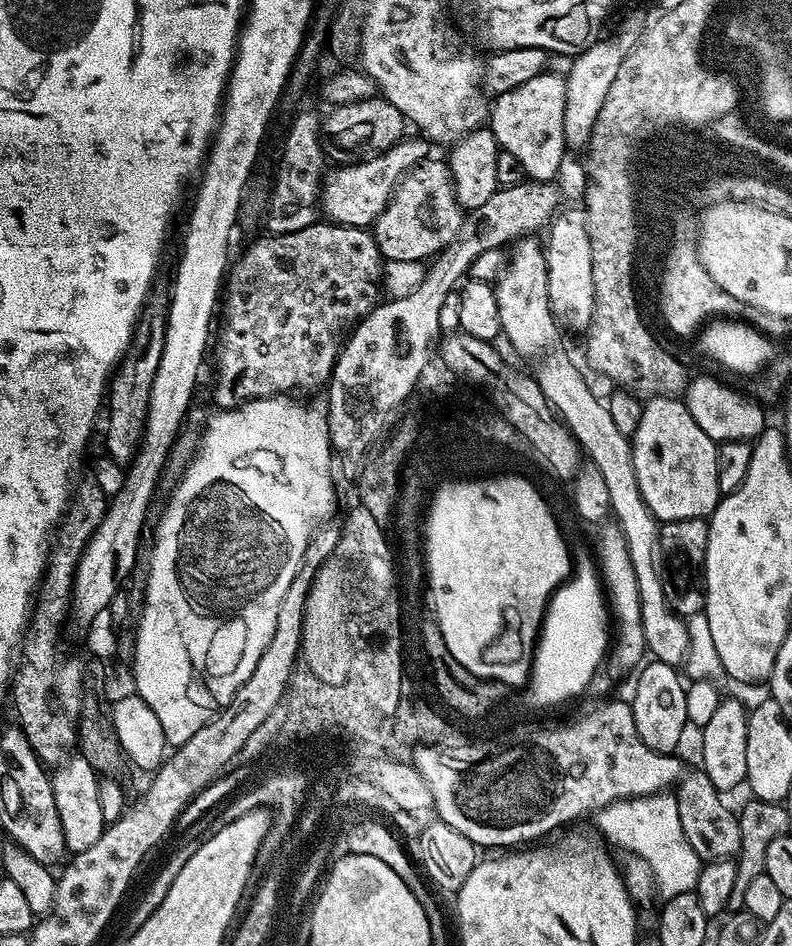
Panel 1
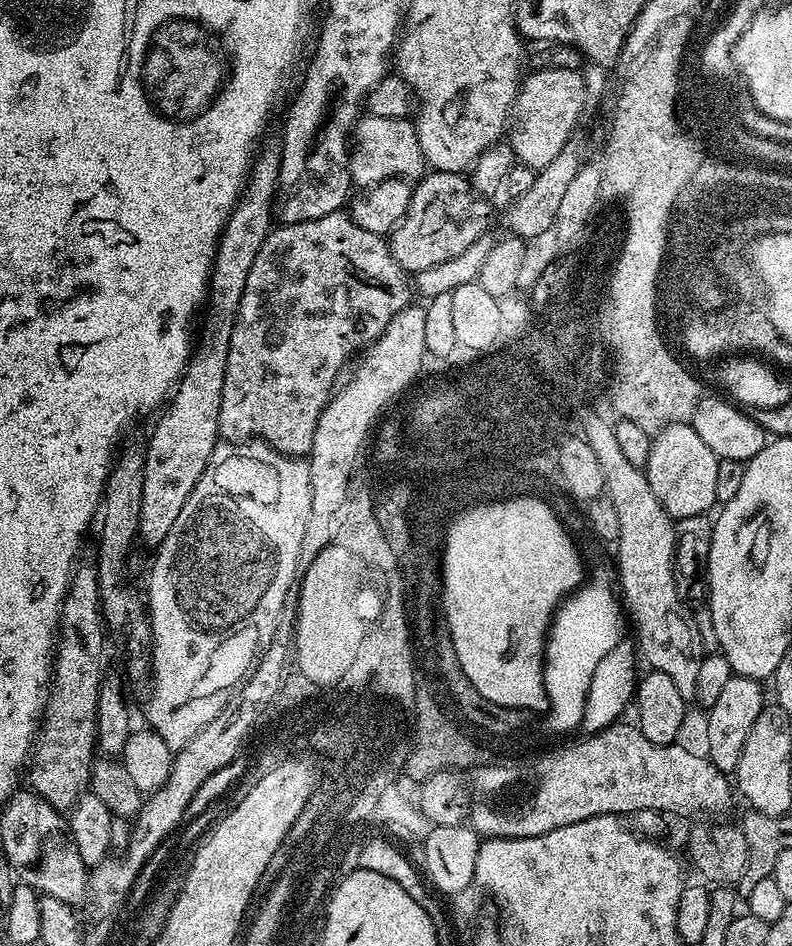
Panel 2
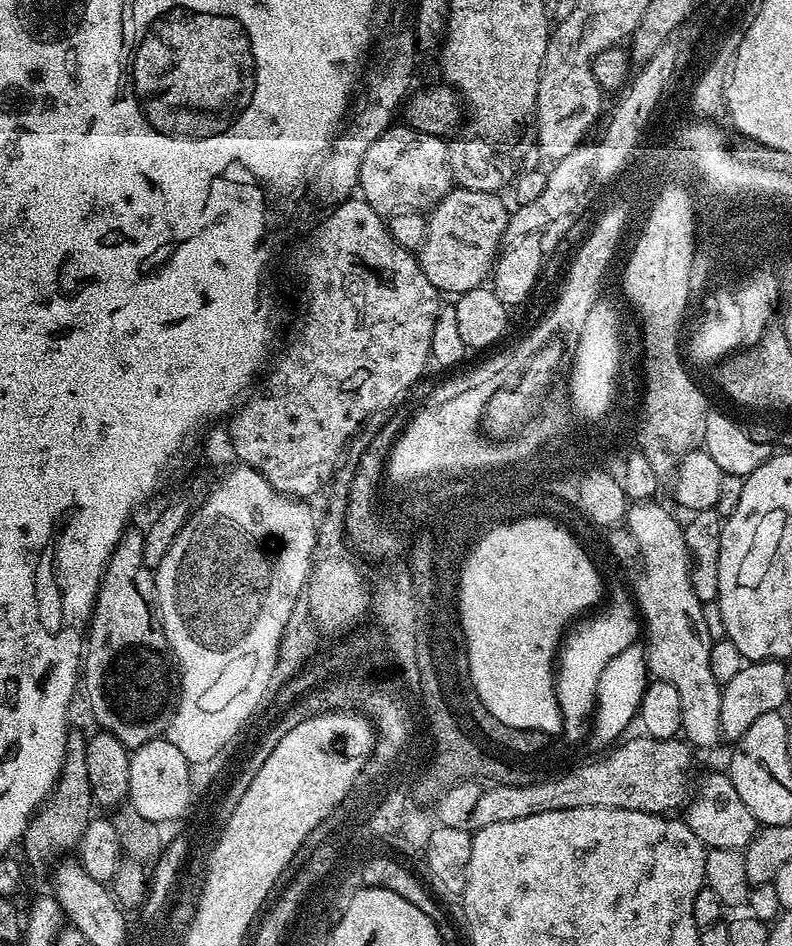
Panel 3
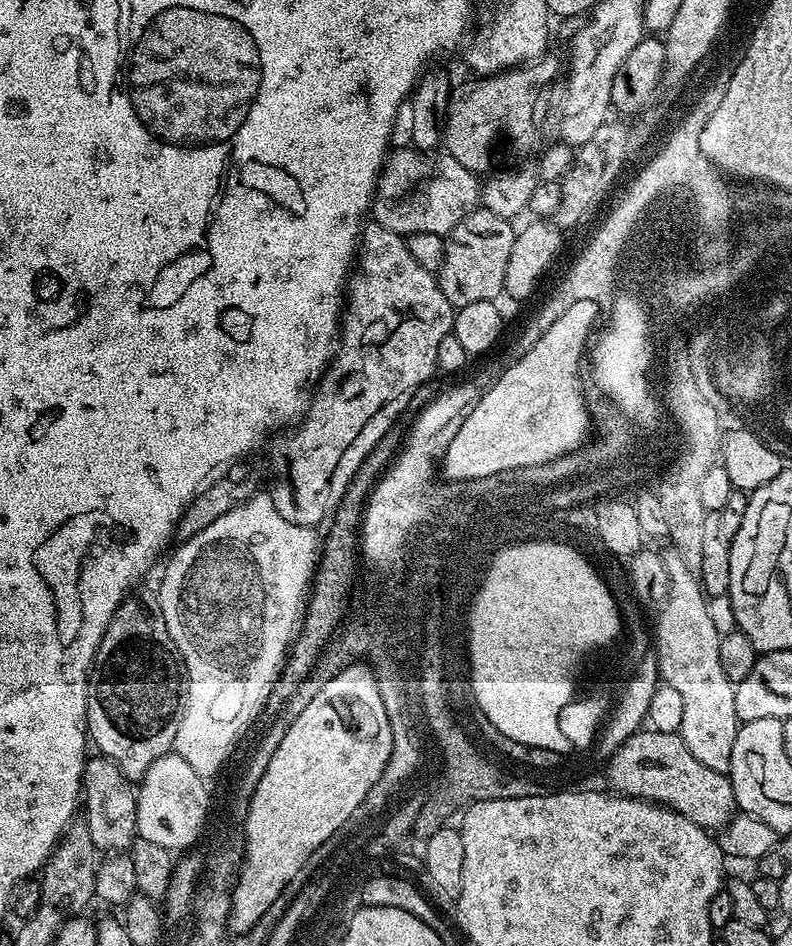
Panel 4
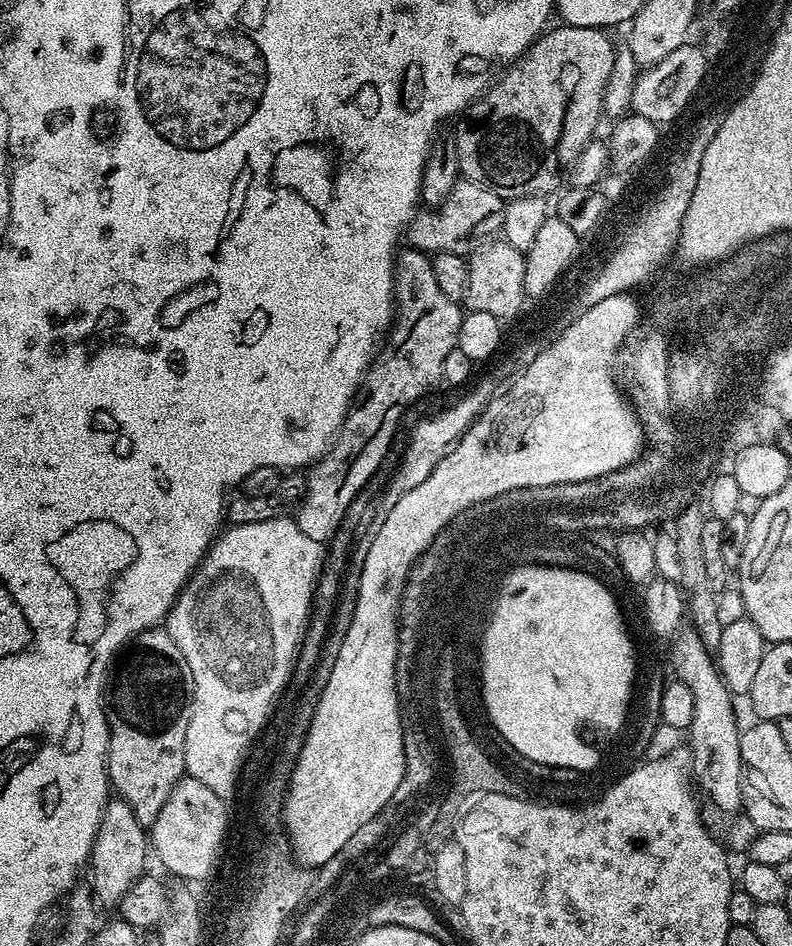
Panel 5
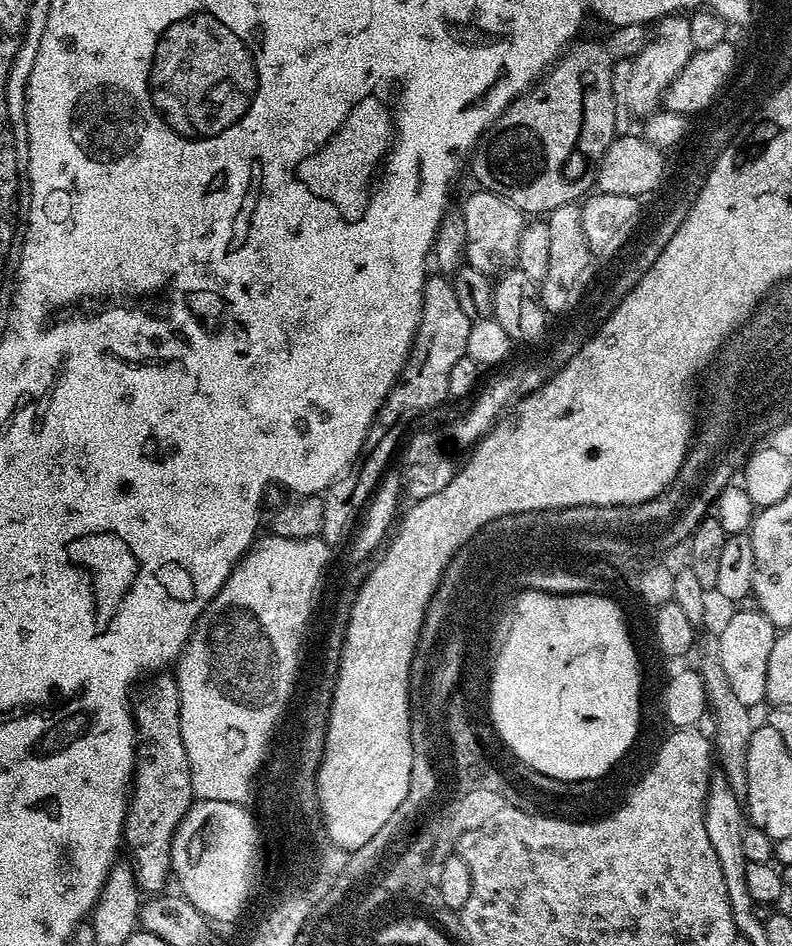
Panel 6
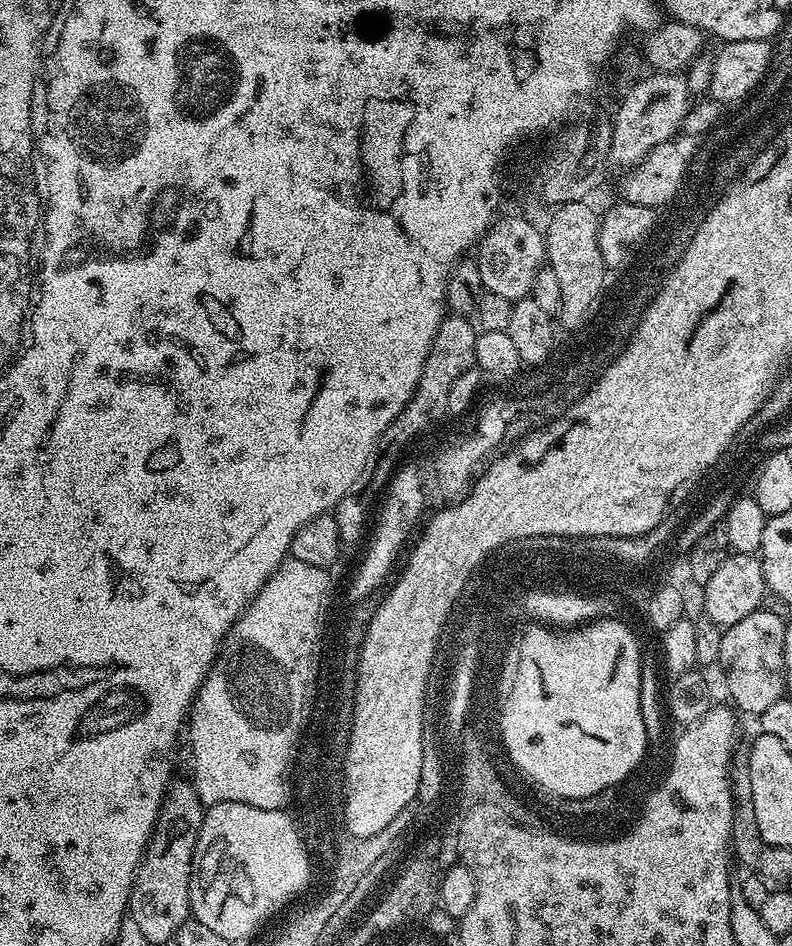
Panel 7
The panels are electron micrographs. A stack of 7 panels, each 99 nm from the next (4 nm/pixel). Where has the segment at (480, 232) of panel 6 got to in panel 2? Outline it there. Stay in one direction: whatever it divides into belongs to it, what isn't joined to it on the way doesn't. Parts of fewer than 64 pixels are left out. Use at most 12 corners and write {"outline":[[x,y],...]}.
{"outline":[[361,115],[350,140],[353,185],[419,181],[415,123]]}

